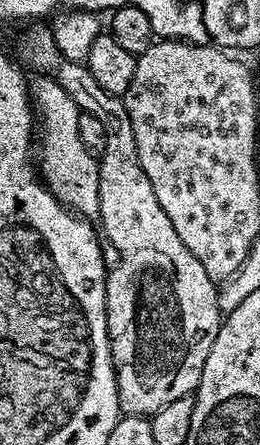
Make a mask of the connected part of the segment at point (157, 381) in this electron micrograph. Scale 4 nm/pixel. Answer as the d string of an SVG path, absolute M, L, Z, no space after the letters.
M50 25L28 26L31 27L19 38L18 61L24 67L32 66L40 75L54 78L61 88L65 88L65 92L69 92L69 96L73 96L73 104L77 104L82 113L97 116L105 128L105 148L97 158L99 222L106 241L117 248L119 257L119 261L110 267L105 296L111 363L115 365L120 411L127 416L150 416L165 404L173 404L173 400L198 390L205 360L209 360L209 348L213 348L213 340L217 340L221 325L219 290L209 272L205 272L201 260L197 260L197 256L181 244L181 236L177 236L177 228L173 228L169 216L165 216L165 208L157 204L157 192L153 192L153 184L149 184L149 176L145 176L141 160L137 160L137 140L133 140L133 124L122 97L105 92L105 88L93 80L93 72L89 72L84 63L63 58Z

